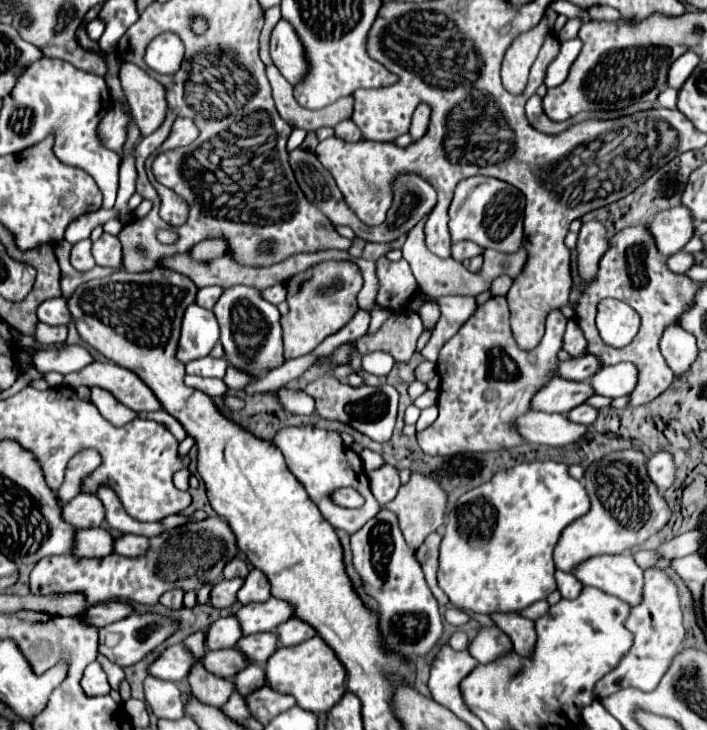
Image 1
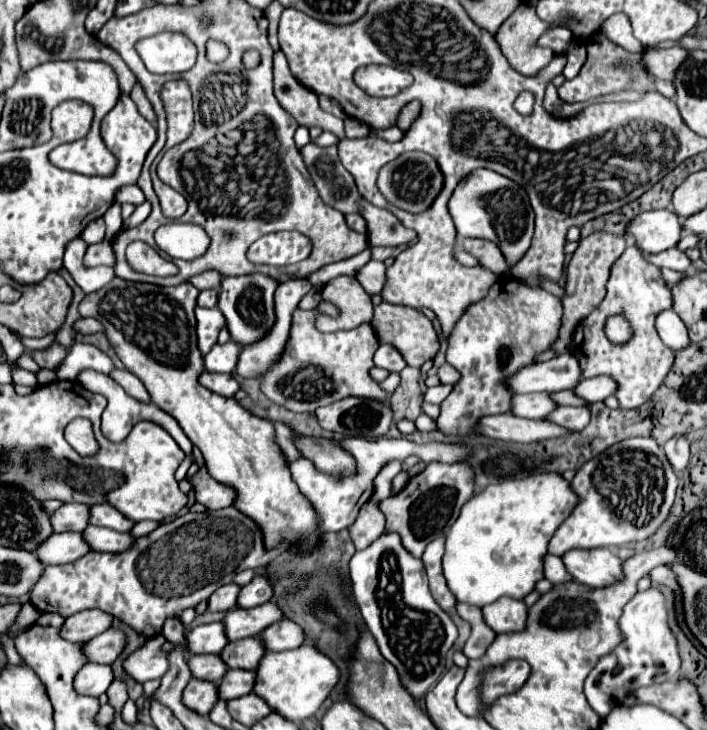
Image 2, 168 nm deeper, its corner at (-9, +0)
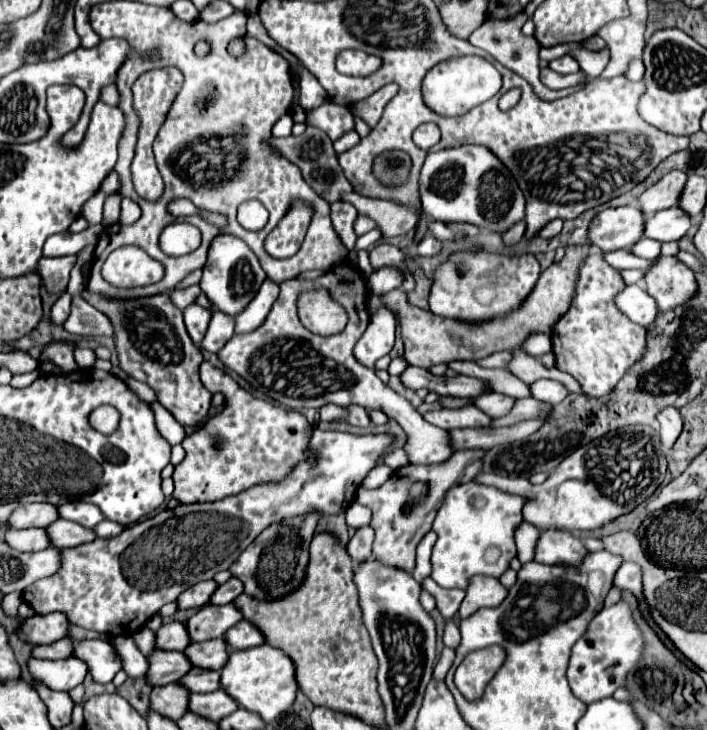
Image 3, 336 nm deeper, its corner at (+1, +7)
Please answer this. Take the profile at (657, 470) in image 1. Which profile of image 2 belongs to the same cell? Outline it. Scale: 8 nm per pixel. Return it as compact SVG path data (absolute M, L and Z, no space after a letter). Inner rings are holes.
M679 435L679 437L671 437L667 443L665 443L665 453L667 453L667 459L669 463L673 465L675 473L683 471L689 463L689 439L687 435Z

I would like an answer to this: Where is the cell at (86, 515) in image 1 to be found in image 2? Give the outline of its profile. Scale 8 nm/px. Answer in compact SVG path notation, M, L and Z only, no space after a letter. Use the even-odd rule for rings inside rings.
M79 503L61 505L57 511L51 513L51 527L53 533L65 533L65 531L83 531L89 521L89 507Z

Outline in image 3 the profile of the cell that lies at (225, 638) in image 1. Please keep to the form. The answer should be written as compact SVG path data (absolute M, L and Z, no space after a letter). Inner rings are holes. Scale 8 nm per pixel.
M167 622L157 630L157 648L161 650L185 650L191 644L189 630L185 622Z

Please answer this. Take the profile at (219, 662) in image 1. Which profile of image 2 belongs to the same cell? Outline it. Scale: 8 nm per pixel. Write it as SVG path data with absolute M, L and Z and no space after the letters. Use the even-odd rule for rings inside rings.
M191 655L187 657L187 665L191 669L191 677L219 683L227 673L227 665L219 655Z

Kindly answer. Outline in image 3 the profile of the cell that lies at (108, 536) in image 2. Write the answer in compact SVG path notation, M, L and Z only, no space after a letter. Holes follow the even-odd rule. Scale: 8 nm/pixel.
M63 518L53 522L53 526L47 526L47 530L49 530L49 538L53 538L55 548L61 548L61 546L73 548L73 546L93 542L97 538L97 534L91 528L85 528L81 524L75 524Z

